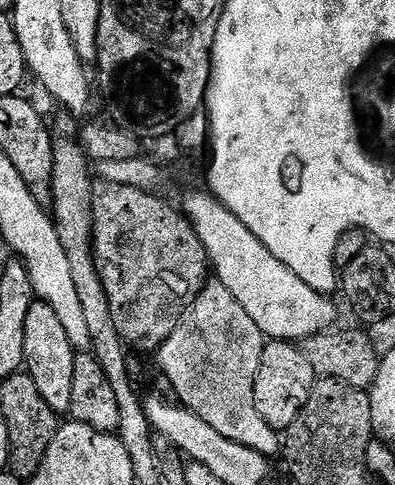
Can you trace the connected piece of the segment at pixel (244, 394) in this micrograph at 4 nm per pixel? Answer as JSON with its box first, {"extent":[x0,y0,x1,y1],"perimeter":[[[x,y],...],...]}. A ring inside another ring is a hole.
{"extent":[157,278,281,457],"perimeter":[[[208,278],[204,283],[201,293],[195,298],[190,308],[183,313],[179,324],[173,329],[173,333],[160,345],[157,358],[163,375],[167,378],[169,386],[175,390],[174,398],[182,406],[187,407],[201,421],[213,425],[221,437],[229,437],[229,441],[237,441],[237,445],[245,445],[257,453],[268,457],[278,456],[281,451],[280,432],[272,429],[257,413],[255,404],[255,382],[257,381],[257,369],[261,365],[261,353],[265,336],[261,328],[255,324],[253,317],[241,309],[241,301],[225,289],[225,285],[219,278]]]}

